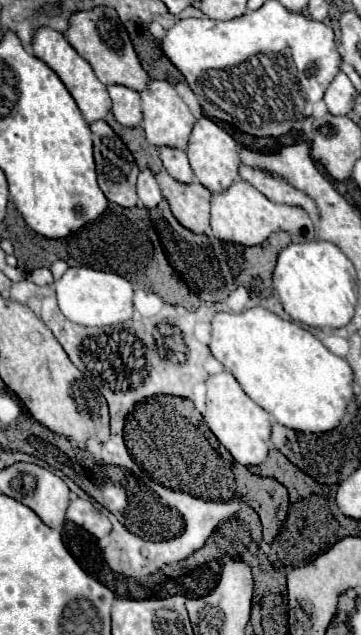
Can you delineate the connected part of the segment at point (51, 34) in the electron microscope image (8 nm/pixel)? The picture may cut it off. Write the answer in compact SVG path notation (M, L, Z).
M39 28L35 38L33 38L33 54L43 60L57 76L59 80L65 84L65 88L69 90L69 94L73 96L73 100L77 102L83 118L93 124L97 120L103 120L107 116L107 112L111 110L111 98L107 94L107 86L101 84L93 72L93 68L89 66L87 60L83 60L75 50L73 46L65 40L63 34L51 30L51 28Z

